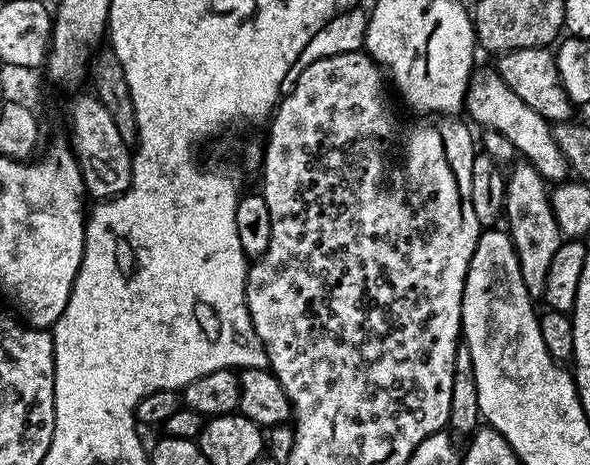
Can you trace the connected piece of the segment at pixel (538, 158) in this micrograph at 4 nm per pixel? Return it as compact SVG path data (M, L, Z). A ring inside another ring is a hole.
M493 68L481 69L473 74L473 84L466 92L464 109L465 112L470 112L469 120L479 121L482 127L503 133L508 143L512 143L512 147L521 156L522 153L526 156L523 158L536 167L536 171L540 171L540 175L547 183L565 182L571 176L572 170L564 151L560 151L556 143L551 122L536 115L536 111L532 111L532 107L528 107L528 103L524 103L524 99L520 99L520 95L516 95L516 91L508 87L508 83L504 83L504 79L497 71Z

